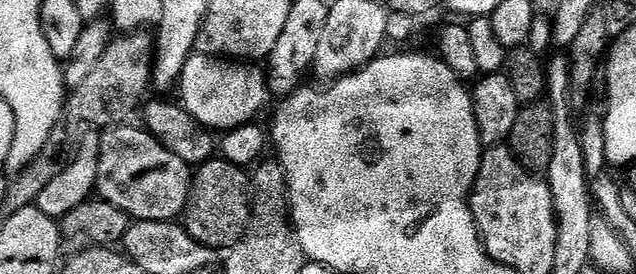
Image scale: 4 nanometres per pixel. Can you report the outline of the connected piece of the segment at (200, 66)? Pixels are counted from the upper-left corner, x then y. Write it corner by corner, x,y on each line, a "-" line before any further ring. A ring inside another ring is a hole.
193,52
185,61
184,70
179,76
178,101
187,115
208,131
226,132
246,126
252,121
250,118
266,104
267,98
269,99
268,83
264,75
259,75
251,66
254,65

